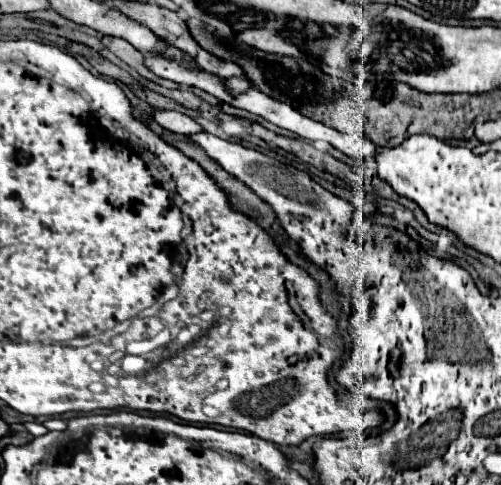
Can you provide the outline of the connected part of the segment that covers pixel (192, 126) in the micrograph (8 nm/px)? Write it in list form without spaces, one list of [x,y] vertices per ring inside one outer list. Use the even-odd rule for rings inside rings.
[[[156,109],[152,117],[160,127],[164,127],[164,129],[168,129],[172,133],[190,135],[190,133],[202,131],[202,127],[192,117],[186,117],[186,115],[178,113],[178,111],[160,111],[160,109]]]

